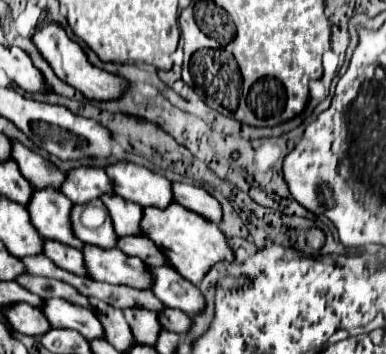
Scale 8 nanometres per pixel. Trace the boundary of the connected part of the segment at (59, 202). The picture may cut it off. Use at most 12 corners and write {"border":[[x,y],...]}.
{"border":[[35,189],[27,209],[43,239],[85,243],[73,235],[73,203]]}

